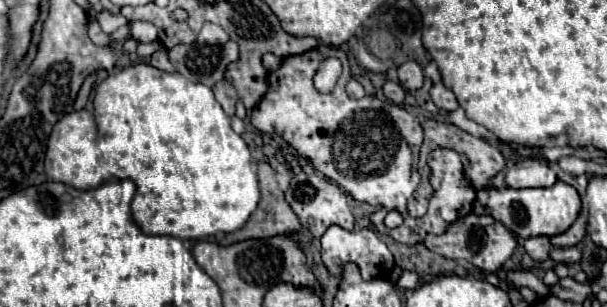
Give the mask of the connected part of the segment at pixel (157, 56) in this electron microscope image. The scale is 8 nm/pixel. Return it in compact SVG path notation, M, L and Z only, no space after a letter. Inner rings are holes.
M165 48L157 50L157 52L151 56L151 64L153 64L155 68L159 68L159 70L165 70L165 72L173 72L173 70L175 70L173 64L169 62L169 58L167 58L167 50L165 50Z

